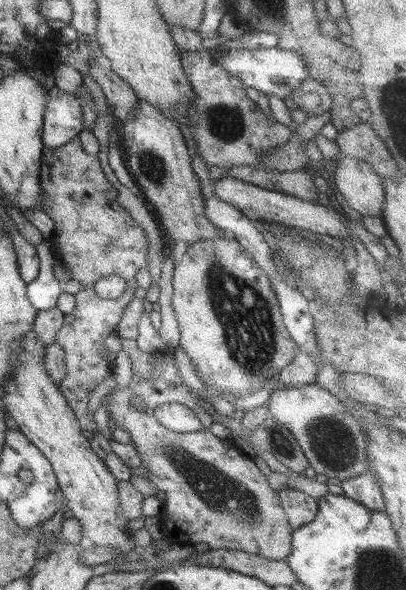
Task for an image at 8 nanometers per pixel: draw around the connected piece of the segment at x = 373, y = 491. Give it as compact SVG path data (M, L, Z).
M369 474L358 475L354 478L342 480L341 488L347 497L354 499L375 511L384 511L385 500L375 476Z

